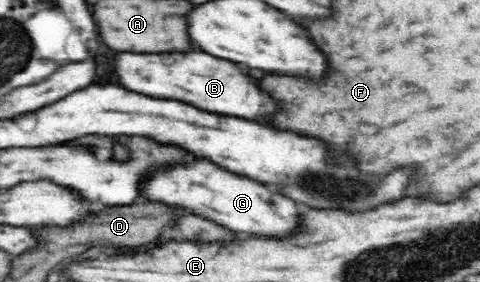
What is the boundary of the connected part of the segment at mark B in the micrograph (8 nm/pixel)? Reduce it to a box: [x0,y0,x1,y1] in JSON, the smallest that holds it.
[114,51,274,119]

